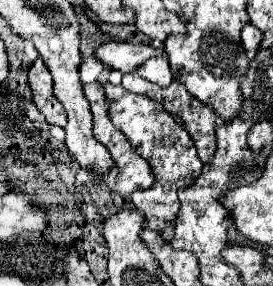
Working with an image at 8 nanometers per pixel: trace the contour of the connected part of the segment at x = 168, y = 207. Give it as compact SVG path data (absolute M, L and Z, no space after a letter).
M110 83L104 85L106 89L106 95L108 95L108 101L110 101L110 117L112 117L112 123L128 137L128 141L132 143L132 147L150 163L152 167L152 175L154 175L154 183L150 189L142 189L142 191L136 191L132 193L132 203L138 211L142 211L146 215L146 225L148 229L160 233L164 237L164 241L170 241L174 237L174 219L176 219L176 213L180 209L180 201L178 201L178 187L186 187L190 185L198 175L200 175L200 169L202 169L202 161L198 159L196 155L196 147L192 143L192 139L188 137L188 133L174 121L174 117L160 105L160 101L156 99L150 99L146 95L138 95L138 93L130 93L130 91L124 91L122 87L114 87Z

